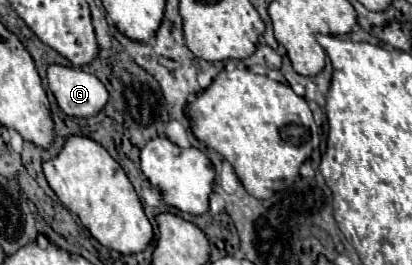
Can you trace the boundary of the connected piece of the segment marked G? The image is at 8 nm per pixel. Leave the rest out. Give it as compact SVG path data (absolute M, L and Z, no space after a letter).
M51 64L47 68L49 88L57 98L59 108L67 116L89 118L95 116L109 100L105 86L97 76L69 66Z

